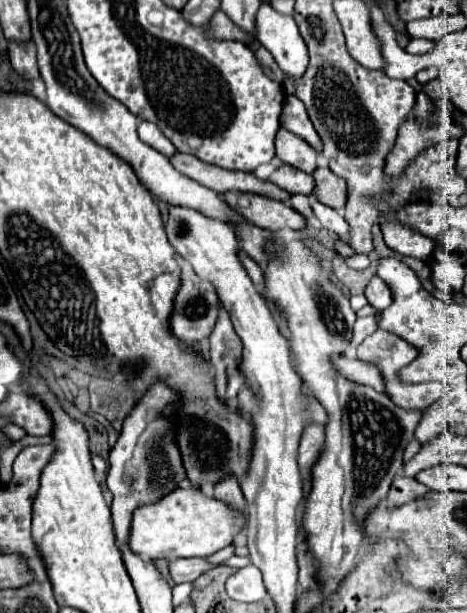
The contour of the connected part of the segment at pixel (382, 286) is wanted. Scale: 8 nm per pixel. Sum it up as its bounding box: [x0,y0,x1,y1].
[366,275,392,311]

